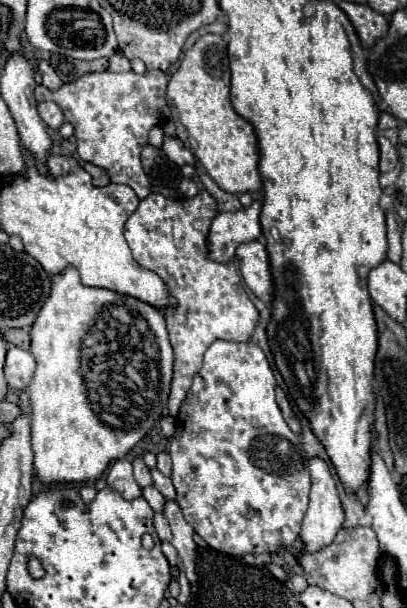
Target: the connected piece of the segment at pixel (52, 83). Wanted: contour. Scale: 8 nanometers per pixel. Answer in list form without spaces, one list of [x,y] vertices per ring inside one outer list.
[[[40,62],[40,72],[42,72],[42,84],[48,88],[48,90],[58,90],[60,86],[62,86],[62,80],[58,78],[58,74],[50,68],[50,64],[48,62]]]

